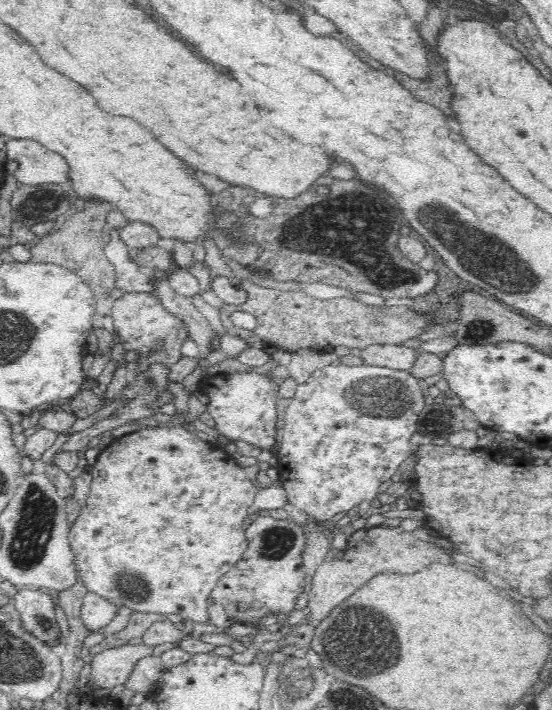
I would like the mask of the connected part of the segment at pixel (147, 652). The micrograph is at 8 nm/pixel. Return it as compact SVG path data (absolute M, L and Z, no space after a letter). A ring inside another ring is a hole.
M129 644L106 648L92 655L91 677L99 688L110 688L123 684L133 672L139 659L152 655L154 645Z

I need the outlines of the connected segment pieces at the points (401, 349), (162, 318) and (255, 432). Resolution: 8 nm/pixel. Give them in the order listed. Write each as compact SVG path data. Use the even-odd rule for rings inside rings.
M384 342L369 344L360 354L368 364L391 366L393 369L412 369L417 359L415 348L404 346L404 342Z
M122 290L122 296L112 300L112 320L115 330L120 333L125 347L140 351L143 357L140 357L138 363L146 366L148 360L157 358L172 365L181 358L181 345L188 334L187 330L180 324L180 319L171 315L162 305L158 304L156 298L142 292L125 292ZM148 352L153 355L148 356Z
M252 366L252 370L236 370L236 372L221 372L216 375L208 375L207 377L200 378L200 383L196 393L202 393L206 395L208 398L208 404L206 404L206 412L208 412L208 416L212 417L212 422L214 422L214 426L218 431L219 435L227 437L229 439L235 440L242 444L250 445L252 448L256 449L256 453L260 452L269 452L272 456L277 456L278 450L278 439L277 439L277 430L276 430L276 423L277 423L277 402L278 402L278 391L279 391L279 384L276 384L276 380L272 378L272 374L269 372L254 372L254 367Z

